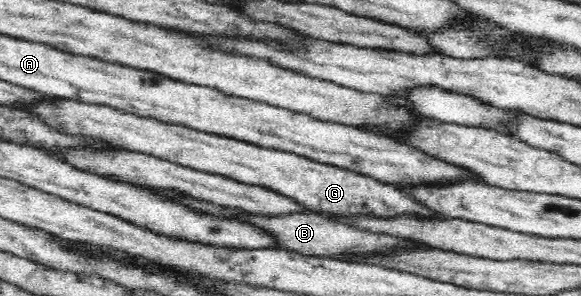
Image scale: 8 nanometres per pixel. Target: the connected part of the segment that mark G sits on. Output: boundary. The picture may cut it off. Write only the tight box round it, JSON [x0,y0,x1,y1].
[22,100,448,221]

